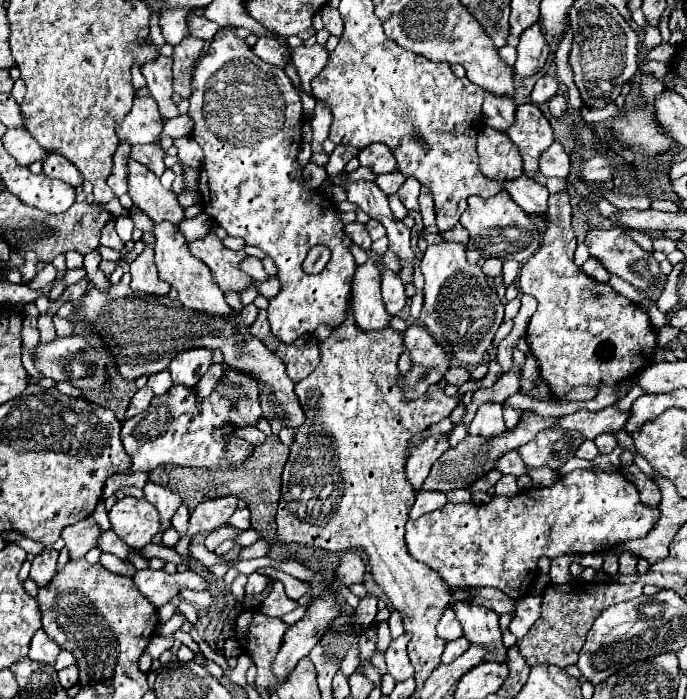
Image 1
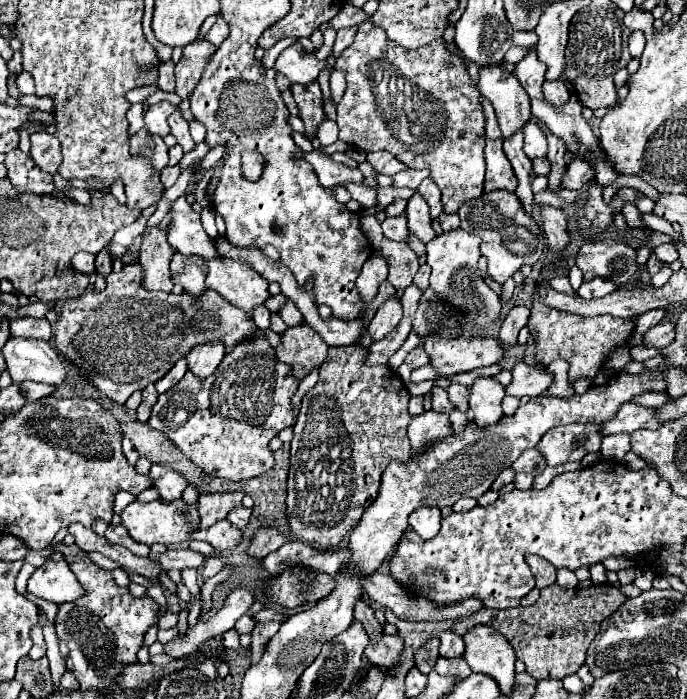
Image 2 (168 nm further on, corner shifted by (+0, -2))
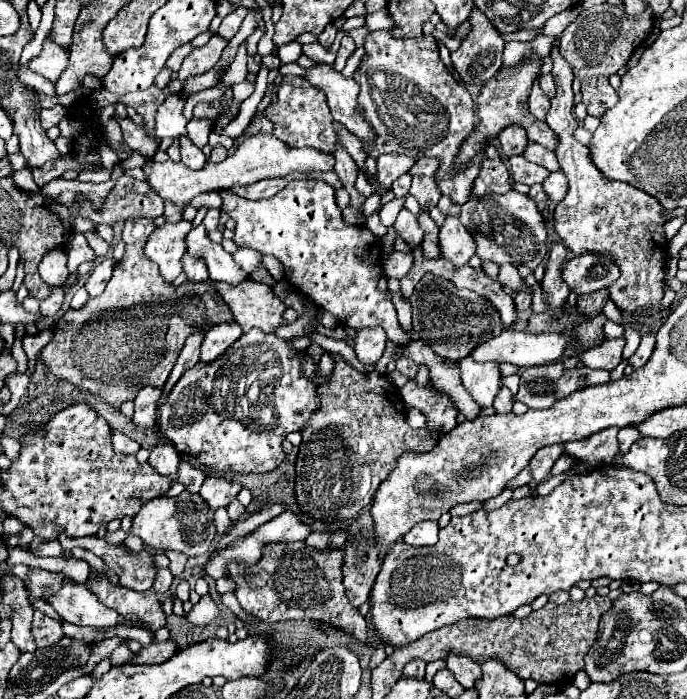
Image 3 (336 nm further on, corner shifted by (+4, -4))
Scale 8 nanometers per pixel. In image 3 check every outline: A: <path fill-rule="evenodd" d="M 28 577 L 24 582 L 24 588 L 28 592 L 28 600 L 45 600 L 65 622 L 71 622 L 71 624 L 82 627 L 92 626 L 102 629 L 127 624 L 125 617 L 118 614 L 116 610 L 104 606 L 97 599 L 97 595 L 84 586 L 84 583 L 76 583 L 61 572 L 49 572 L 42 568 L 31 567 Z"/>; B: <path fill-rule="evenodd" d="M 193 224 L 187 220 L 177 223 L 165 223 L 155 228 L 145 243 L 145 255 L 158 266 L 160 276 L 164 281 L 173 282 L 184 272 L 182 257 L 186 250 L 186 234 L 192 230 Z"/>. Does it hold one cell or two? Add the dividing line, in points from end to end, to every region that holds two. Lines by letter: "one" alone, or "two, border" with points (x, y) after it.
A: two, border (71, 581), (64, 582), (55, 591), (48, 589), (45, 592), (46, 600)
B: one

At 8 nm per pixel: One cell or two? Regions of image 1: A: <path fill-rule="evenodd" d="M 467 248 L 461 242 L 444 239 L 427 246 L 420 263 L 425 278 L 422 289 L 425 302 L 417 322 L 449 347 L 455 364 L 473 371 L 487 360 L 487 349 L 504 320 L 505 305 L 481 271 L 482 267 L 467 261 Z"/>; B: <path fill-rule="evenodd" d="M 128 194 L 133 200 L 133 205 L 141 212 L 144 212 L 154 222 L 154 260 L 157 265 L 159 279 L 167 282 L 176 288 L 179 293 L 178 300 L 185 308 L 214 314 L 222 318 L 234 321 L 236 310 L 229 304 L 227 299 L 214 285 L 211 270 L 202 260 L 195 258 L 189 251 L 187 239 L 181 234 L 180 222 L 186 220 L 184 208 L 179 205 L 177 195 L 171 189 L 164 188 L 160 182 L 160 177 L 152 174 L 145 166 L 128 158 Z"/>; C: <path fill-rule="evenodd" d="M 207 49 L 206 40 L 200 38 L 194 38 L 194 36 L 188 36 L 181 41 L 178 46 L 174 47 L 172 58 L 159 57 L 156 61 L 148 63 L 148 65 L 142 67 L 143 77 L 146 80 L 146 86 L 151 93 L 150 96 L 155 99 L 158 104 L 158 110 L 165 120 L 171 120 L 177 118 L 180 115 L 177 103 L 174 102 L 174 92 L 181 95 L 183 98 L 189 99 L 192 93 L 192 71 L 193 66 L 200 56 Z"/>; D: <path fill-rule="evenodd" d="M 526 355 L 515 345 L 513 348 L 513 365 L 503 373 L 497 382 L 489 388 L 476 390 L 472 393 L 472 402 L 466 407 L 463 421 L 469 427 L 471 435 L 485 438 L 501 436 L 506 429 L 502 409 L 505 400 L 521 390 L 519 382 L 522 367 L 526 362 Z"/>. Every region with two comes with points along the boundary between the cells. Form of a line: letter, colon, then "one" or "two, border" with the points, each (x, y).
A: one
B: two, border (154, 224), (167, 220), (179, 231)
C: two, border (172, 58), (171, 75), (174, 91)
D: two, border (503, 405), (496, 401), (485, 401), (473, 414), (469, 425)

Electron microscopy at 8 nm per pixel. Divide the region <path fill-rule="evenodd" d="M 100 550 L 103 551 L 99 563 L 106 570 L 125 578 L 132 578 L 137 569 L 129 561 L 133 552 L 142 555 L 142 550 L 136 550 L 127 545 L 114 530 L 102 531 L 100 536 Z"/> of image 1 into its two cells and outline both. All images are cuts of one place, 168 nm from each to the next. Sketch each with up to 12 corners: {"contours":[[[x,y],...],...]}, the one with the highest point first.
{"contours":[[[112,529],[102,531],[100,550],[110,552],[125,562],[133,552]],[[102,552],[99,563],[106,570],[132,578],[137,569],[110,552]]]}

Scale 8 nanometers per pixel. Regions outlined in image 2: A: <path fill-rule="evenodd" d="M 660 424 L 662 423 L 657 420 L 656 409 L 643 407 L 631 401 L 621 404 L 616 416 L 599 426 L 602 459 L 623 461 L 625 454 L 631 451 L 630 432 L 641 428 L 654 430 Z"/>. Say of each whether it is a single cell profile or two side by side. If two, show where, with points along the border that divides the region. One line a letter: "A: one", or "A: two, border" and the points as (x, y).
A: two, border (629, 434), (619, 432), (602, 437)

